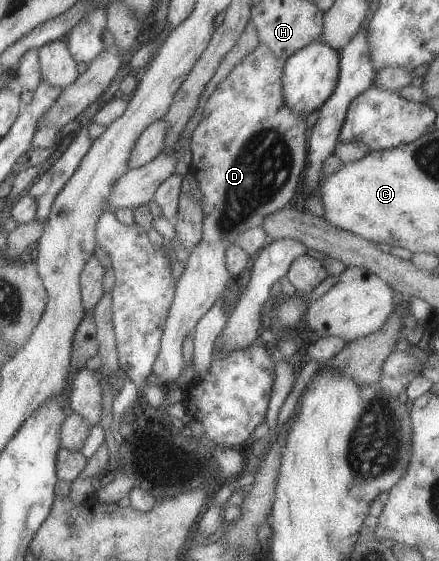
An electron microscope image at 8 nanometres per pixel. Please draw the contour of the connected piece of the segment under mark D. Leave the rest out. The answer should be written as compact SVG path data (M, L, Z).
M265 44L257 46L237 61L229 74L214 88L202 111L201 119L193 129L189 145L192 153L190 170L202 193L201 239L189 253L185 269L175 284L174 296L168 309L160 337L160 350L152 365L152 372L163 385L177 381L183 367L181 343L193 332L197 320L217 301L227 287L230 275L226 270L224 251L232 239L249 228L260 227L262 219L285 207L291 201L301 171L306 166L305 119L285 105L282 96L282 67L284 60L276 56Z

